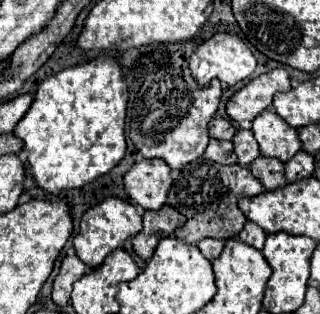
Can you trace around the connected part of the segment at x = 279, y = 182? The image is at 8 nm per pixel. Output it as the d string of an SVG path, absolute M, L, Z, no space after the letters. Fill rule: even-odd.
M258 156L250 164L250 172L264 184L266 190L276 190L288 184L284 176L284 164L280 160L268 160L264 156Z

